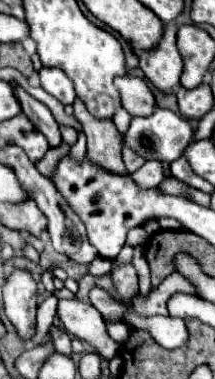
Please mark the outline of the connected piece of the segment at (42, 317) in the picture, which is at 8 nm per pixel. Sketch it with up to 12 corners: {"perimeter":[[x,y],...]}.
{"perimeter":[[47,297],[37,308],[36,333],[39,345],[53,323],[59,299]]}

